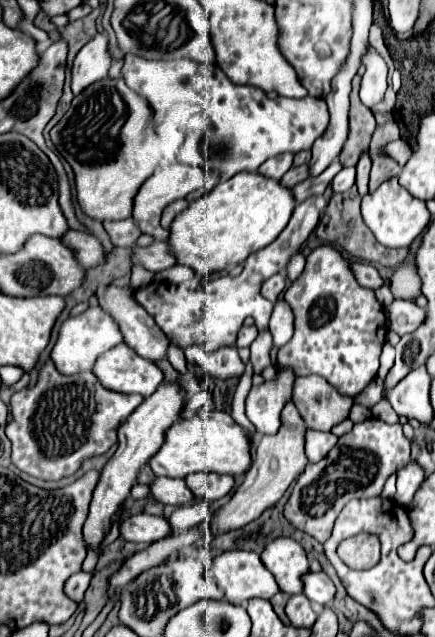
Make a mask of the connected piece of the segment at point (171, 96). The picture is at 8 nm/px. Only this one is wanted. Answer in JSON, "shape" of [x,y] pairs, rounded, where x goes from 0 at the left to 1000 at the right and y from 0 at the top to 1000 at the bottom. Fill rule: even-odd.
{"shape":[[[285,88],[280,122],[313,148],[345,160],[354,204],[363,210],[400,198],[423,207],[405,251],[414,257],[460,261],[474,270],[497,270],[506,286],[556,267],[593,267],[593,261],[630,242],[713,235],[754,198],[754,170],[740,154],[708,149],[694,155],[616,157],[602,140],[506,126],[506,107],[478,107],[428,91],[326,94],[322,88]]]}

